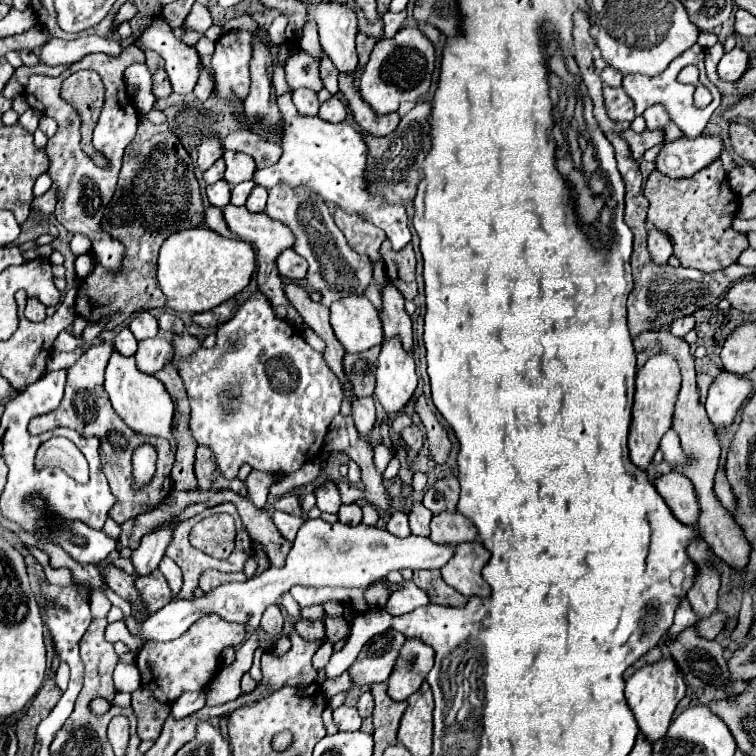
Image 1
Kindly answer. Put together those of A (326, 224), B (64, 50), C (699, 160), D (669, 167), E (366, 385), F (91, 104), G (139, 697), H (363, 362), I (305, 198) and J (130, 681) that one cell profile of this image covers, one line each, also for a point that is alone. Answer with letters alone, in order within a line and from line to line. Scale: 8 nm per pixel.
A I
B
C D
E H
F
G
J

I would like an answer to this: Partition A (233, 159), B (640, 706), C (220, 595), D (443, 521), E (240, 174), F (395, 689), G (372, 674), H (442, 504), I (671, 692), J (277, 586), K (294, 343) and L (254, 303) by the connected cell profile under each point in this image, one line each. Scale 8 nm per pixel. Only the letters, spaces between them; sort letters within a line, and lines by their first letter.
A E
B I
C J
D
F
G
H
K L

